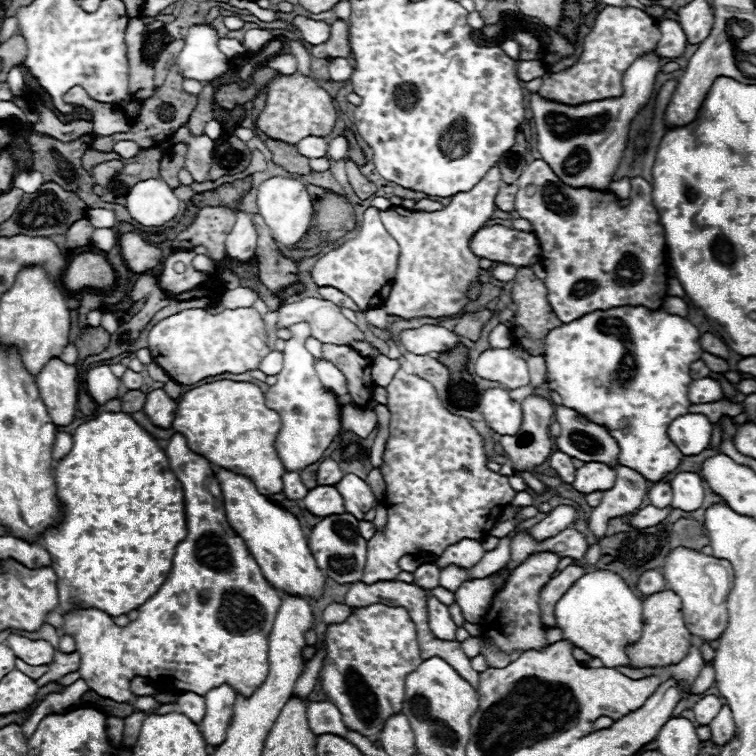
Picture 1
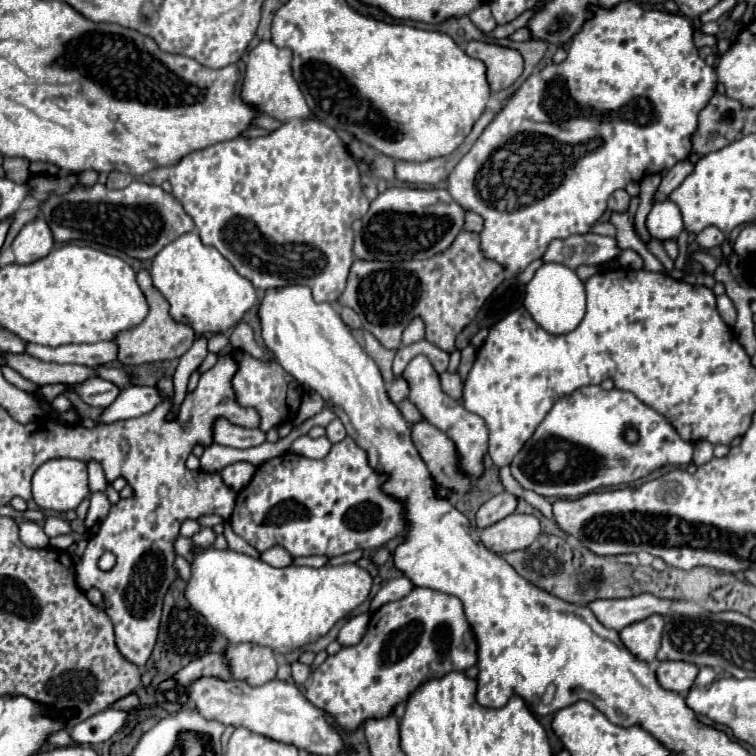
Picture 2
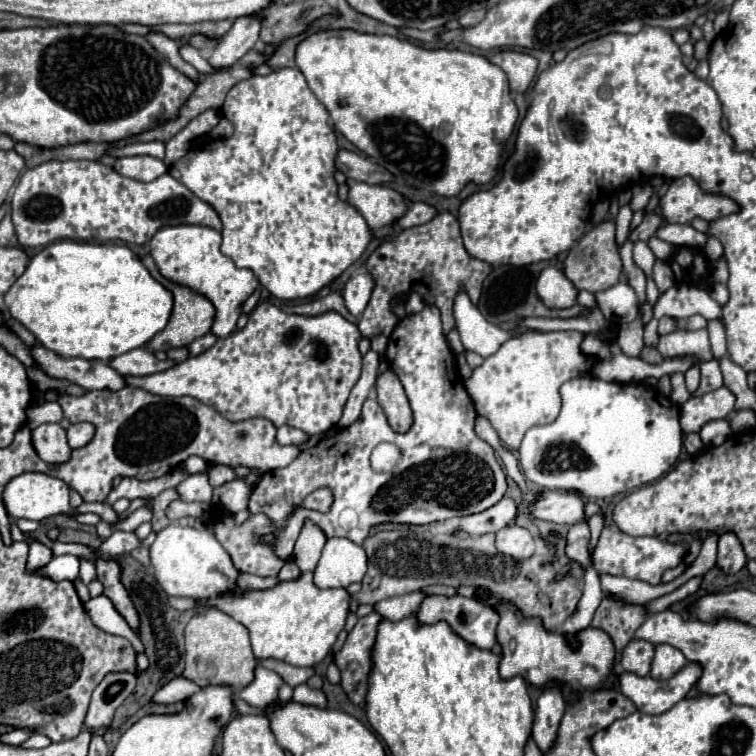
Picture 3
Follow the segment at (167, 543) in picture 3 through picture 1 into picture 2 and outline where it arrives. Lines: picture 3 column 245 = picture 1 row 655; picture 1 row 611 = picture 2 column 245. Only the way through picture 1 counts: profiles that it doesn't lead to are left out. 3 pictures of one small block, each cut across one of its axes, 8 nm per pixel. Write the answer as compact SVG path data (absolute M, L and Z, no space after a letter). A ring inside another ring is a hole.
M204 548L194 558L192 578L186 588L186 598L190 600L192 608L200 612L208 620L208 624L214 630L222 632L232 644L252 642L284 654L324 636L338 620L348 616L356 606L360 606L368 598L370 588L372 588L370 572L366 572L362 566L354 562L340 566L322 566L322 568L310 568L310 566L274 568L246 554L238 554L232 550Z

